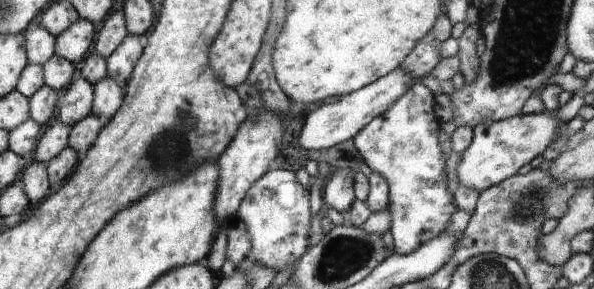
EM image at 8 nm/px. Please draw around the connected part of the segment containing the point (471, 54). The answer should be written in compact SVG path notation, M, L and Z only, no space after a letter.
M471 24L465 28L457 40L449 37L445 41L445 49L441 49L441 57L460 55L460 73L465 78L465 84L473 84L480 66L480 57L477 56L477 37L480 34L478 24Z

